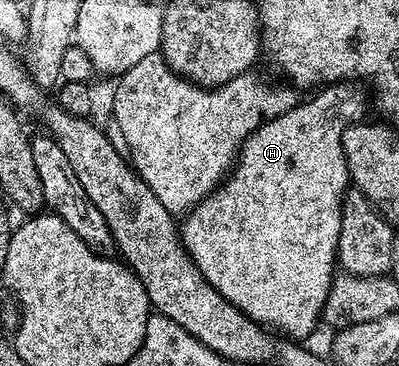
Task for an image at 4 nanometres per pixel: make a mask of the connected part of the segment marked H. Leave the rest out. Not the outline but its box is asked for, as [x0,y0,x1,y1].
[181,83,363,337]

